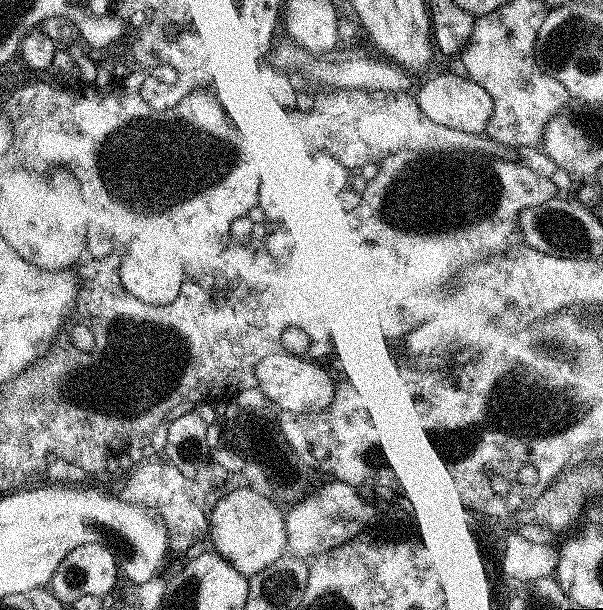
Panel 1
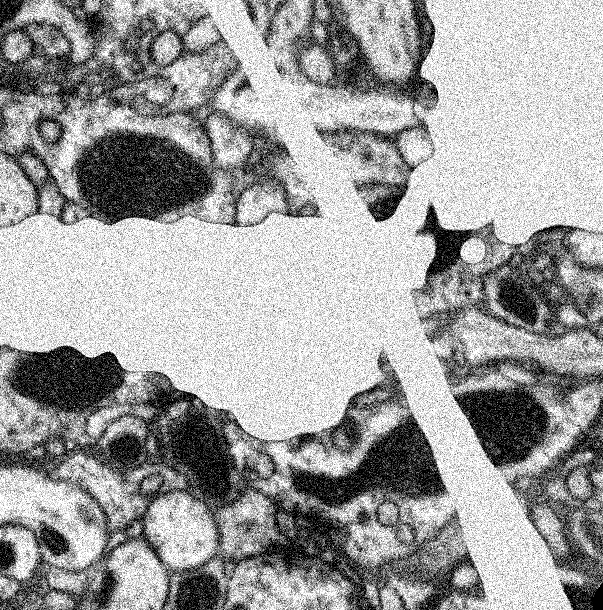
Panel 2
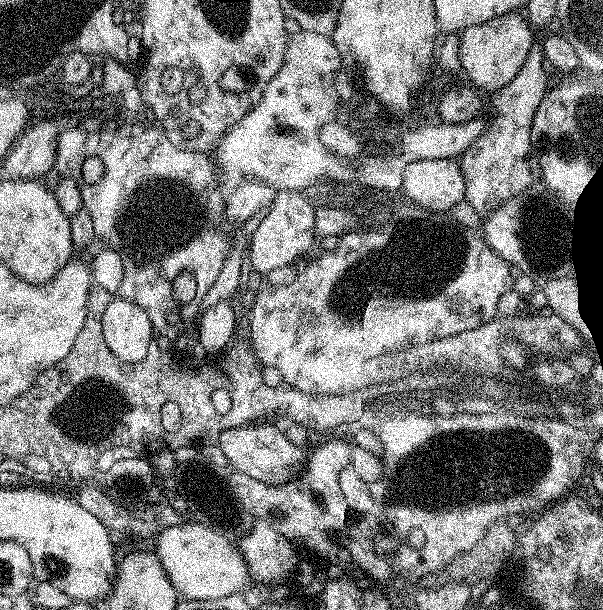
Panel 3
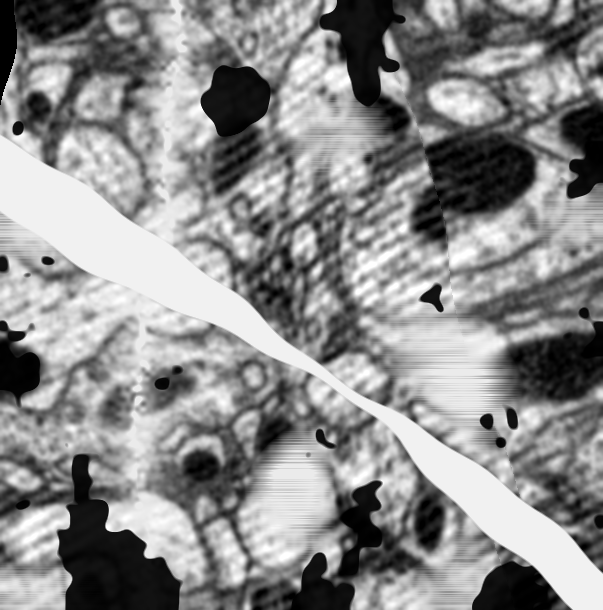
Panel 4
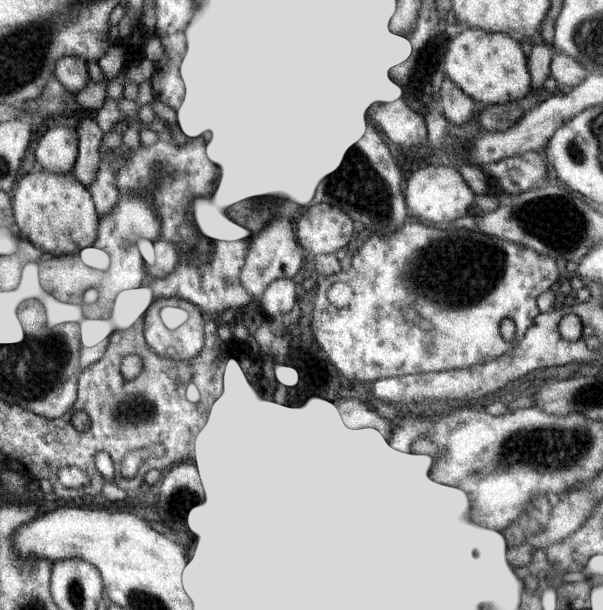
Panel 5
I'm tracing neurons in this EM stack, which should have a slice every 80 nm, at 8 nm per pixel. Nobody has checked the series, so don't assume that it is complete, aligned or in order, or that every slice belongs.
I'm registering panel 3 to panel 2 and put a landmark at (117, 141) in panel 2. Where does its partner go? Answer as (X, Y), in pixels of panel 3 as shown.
(149, 179)

